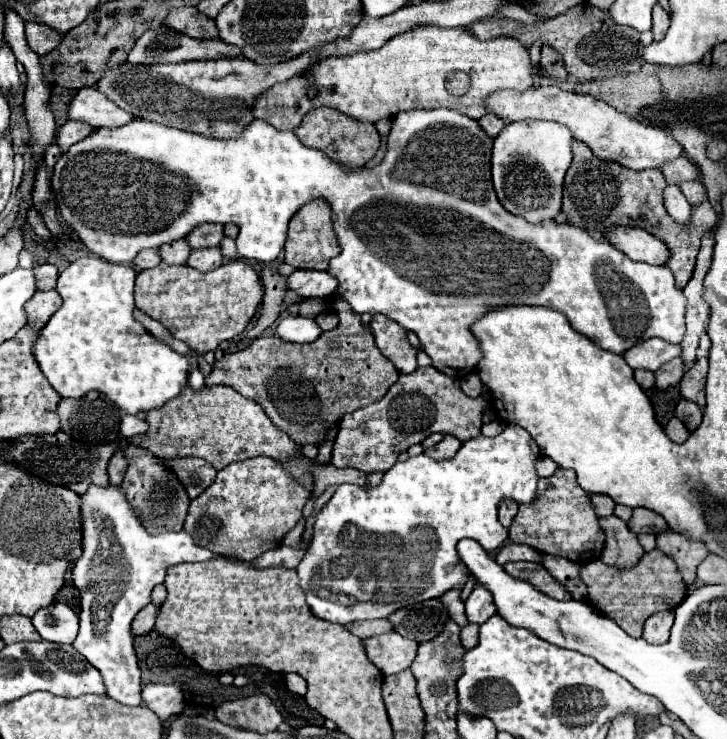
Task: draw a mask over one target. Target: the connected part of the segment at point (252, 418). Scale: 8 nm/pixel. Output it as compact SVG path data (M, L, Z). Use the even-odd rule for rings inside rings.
M185 384L185 392L181 392L177 400L159 410L145 412L145 420L149 432L129 438L129 444L145 446L145 450L161 460L199 456L215 470L221 470L245 458L269 456L273 460L287 460L297 454L297 444L269 420L265 410L231 386L203 386L201 390L193 390Z

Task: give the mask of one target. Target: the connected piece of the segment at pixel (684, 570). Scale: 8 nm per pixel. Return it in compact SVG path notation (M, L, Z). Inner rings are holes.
M673 530L657 534L657 548L677 562L677 568L679 568L679 574L683 576L683 580L695 580L697 566L709 554L709 550L705 548L703 542L693 542L687 536L677 534Z

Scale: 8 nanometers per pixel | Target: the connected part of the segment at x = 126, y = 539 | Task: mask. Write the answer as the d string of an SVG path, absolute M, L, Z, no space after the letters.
M93 486L81 494L81 556L71 568L71 578L75 588L79 590L81 598L81 612L79 612L79 634L73 642L73 648L85 656L85 660L95 666L107 688L107 694L113 700L119 700L127 706L141 704L141 672L137 666L137 656L133 648L133 634L131 622L135 614L151 602L151 590L165 580L169 566L183 564L183 562L203 562L211 560L215 554L207 548L201 548L193 542L193 538L181 532L163 532L151 536L143 524L137 520L131 504L125 500L125 490L121 486Z

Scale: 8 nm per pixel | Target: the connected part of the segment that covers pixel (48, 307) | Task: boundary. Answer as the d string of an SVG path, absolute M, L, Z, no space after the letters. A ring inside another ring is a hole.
M37 290L33 294L33 298L25 304L25 314L27 314L27 324L33 330L41 330L49 318L61 308L61 296L55 290L49 292L41 292Z

